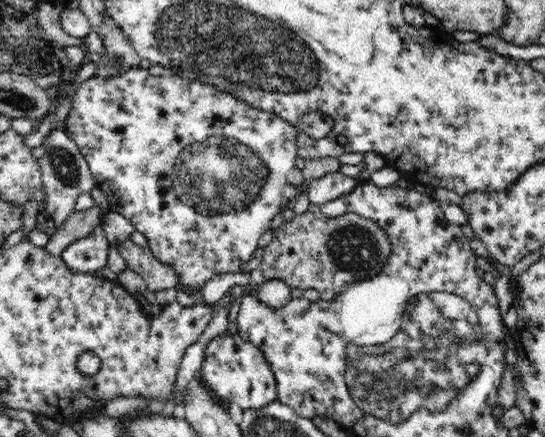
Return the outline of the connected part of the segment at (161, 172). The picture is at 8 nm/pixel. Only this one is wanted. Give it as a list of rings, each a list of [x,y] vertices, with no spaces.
[[[140,66],[137,68],[130,68],[130,71],[119,76],[119,78],[109,78],[109,79],[89,79],[83,82],[81,86],[76,90],[76,94],[73,97],[73,102],[69,114],[65,122],[65,132],[69,132],[71,139],[78,144],[79,150],[83,153],[83,156],[87,159],[87,164],[90,165],[91,173],[95,177],[96,186],[107,196],[109,200],[110,210],[115,213],[119,213],[129,219],[129,222],[134,226],[135,230],[142,232],[147,237],[147,248],[157,257],[157,260],[162,261],[163,264],[171,265],[175,268],[175,271],[179,273],[179,286],[188,286],[195,291],[199,289],[209,280],[213,278],[215,274],[221,274],[225,272],[240,272],[242,266],[248,262],[251,255],[259,248],[258,242],[260,238],[271,229],[272,221],[274,217],[281,212],[285,207],[282,202],[281,194],[283,194],[283,186],[288,182],[288,174],[295,167],[295,160],[297,160],[296,155],[296,137],[298,132],[295,127],[289,124],[286,120],[273,114],[272,112],[267,112],[259,108],[252,107],[250,104],[244,103],[242,100],[236,99],[234,96],[229,95],[227,92],[221,92],[215,90],[215,88],[208,86],[207,84],[199,83],[198,81],[191,81],[188,79],[183,79],[179,76],[174,76],[166,74],[163,76],[151,76],[148,70],[143,70]]]

